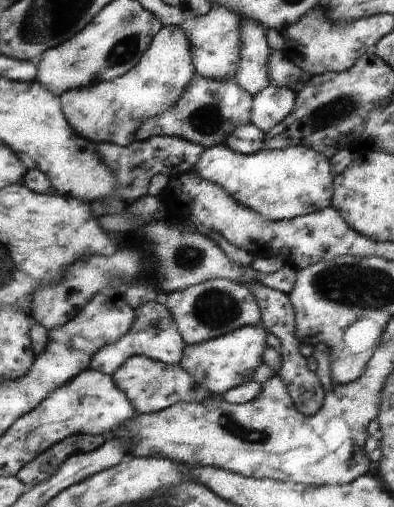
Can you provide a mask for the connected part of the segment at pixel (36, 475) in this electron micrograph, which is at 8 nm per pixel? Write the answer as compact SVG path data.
M83 435L72 436L65 438L64 441L57 443L52 448L45 450L43 453L37 455L34 461L30 461L26 466L20 470L16 477L18 477L23 483L29 485L37 485L42 479L46 480L51 475L57 472L62 465L65 464L68 458L78 453L89 453L90 451L100 449L102 445L108 440L108 436L105 435Z

